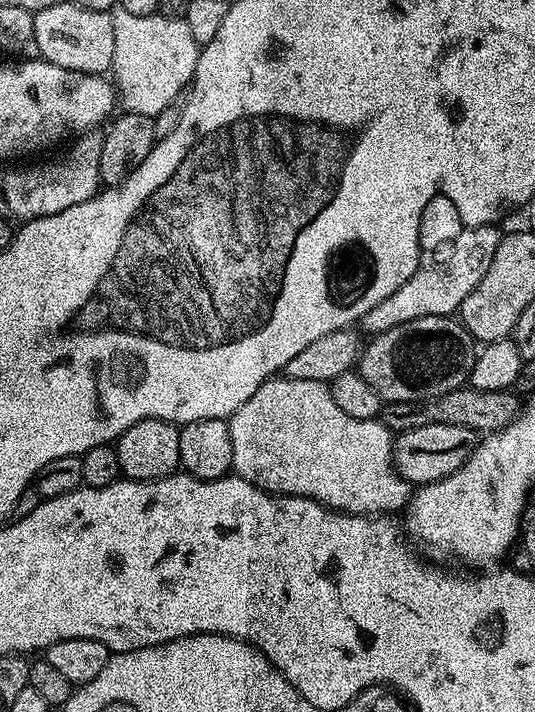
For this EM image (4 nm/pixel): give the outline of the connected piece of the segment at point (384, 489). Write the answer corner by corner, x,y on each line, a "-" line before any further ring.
287,378
267,380
262,386
258,386
258,390
254,390
254,394
250,394
250,398
246,398
246,402
242,402
242,406
238,406
236,413
228,420
228,425
230,426
230,442
234,446
232,472
242,477
246,482
258,486
263,492
270,492
277,496
305,496
311,500
317,500
319,504
325,504
326,507
335,511
348,512
351,516
392,514
395,513
395,508
403,509
408,503
410,485
399,476
392,463
392,445
394,439
392,429
388,428
384,424
383,419
380,418
375,420
350,418
350,414
346,414
346,410
342,410
342,406
338,406
338,402
334,402
332,389
328,384
306,382
305,380
290,380

